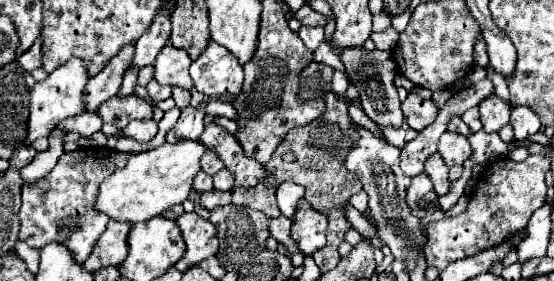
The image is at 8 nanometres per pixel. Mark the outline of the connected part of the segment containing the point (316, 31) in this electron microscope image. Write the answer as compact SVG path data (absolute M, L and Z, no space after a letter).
M300 27L298 37L304 41L308 51L314 51L322 41L326 41L324 27Z

